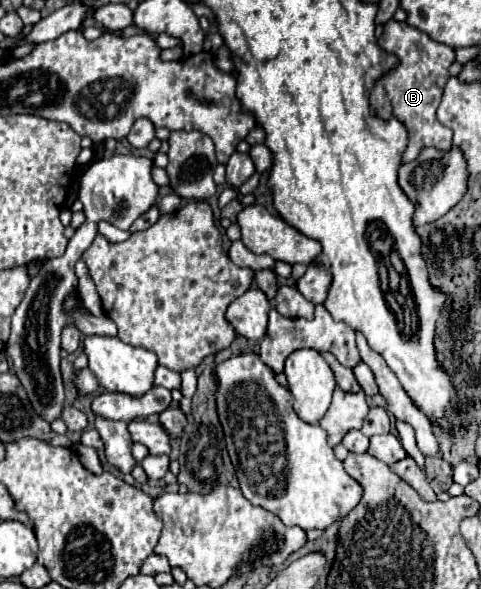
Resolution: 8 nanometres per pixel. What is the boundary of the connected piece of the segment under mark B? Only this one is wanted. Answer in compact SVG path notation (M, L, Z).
M388 20L384 24L384 34L380 46L386 52L396 54L398 66L378 78L370 90L370 114L380 120L396 118L408 130L408 148L402 154L402 162L414 162L424 148L450 150L452 130L442 126L436 118L436 108L442 98L444 84L450 78L450 66L454 62L454 50L430 40L424 32L408 26L406 22Z

